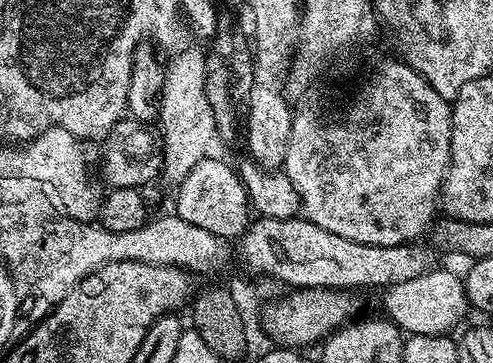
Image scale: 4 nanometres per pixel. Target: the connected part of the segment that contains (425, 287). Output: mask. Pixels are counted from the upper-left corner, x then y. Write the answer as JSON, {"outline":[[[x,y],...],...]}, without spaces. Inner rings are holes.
{"outline":[[[436,267],[425,275],[417,275],[417,279],[405,279],[405,283],[393,283],[382,290],[382,311],[389,320],[407,335],[450,334],[469,313],[467,303],[467,287],[462,276],[459,277],[451,269]]]}

